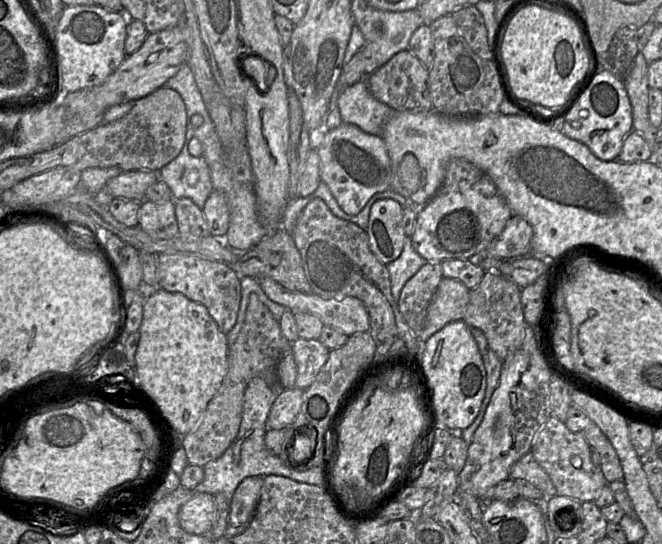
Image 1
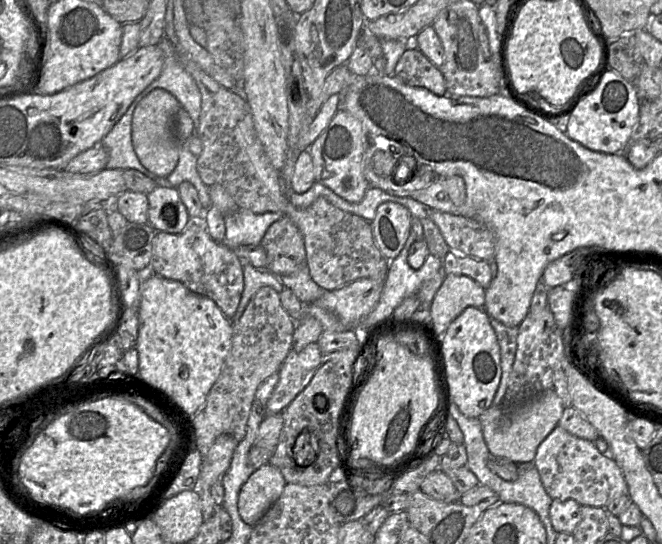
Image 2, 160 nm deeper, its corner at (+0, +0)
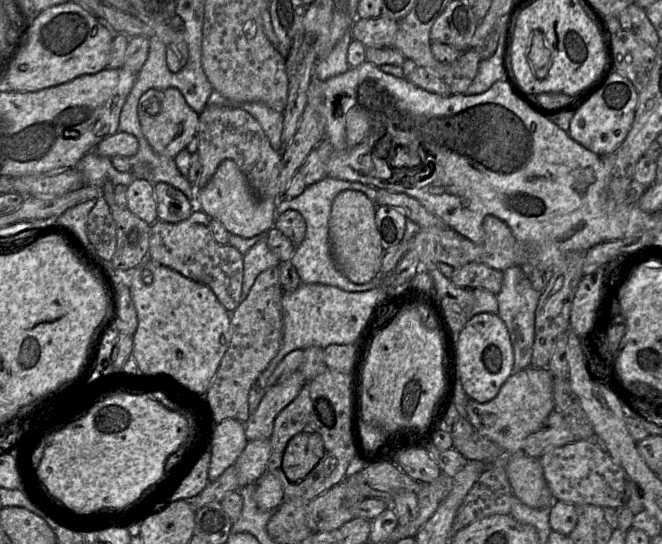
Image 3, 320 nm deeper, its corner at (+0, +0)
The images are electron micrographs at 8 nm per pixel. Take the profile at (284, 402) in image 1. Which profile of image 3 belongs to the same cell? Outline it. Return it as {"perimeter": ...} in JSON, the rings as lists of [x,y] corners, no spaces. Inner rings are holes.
{"perimeter":[[[269,439],[248,441],[245,449],[234,464],[240,488],[254,484],[267,472],[270,452]]]}

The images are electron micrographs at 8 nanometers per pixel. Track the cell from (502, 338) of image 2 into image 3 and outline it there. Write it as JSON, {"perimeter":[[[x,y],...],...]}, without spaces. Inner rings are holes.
{"perimeter":[[[512,266],[503,271],[503,283],[498,300],[497,315],[505,323],[514,353],[513,373],[524,370],[531,365],[534,343],[535,311],[542,292],[536,291],[529,277],[520,266]]]}

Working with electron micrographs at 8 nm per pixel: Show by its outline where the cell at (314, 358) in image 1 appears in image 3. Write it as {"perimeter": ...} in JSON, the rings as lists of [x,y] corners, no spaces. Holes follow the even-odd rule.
{"perimeter":[[[296,370],[281,383],[269,387],[256,411],[249,416],[245,423],[245,435],[247,440],[254,441],[270,439],[277,415],[297,397],[306,383],[306,379],[302,373],[299,370]]]}

